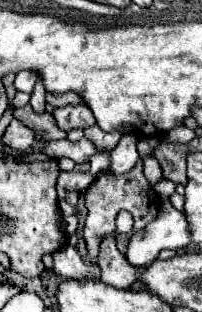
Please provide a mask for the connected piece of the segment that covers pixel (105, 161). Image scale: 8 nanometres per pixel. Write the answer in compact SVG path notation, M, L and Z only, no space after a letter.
M103 152L103 154L95 154L95 156L91 156L89 166L91 166L89 172L91 172L93 178L97 178L101 172L109 172L109 154Z

